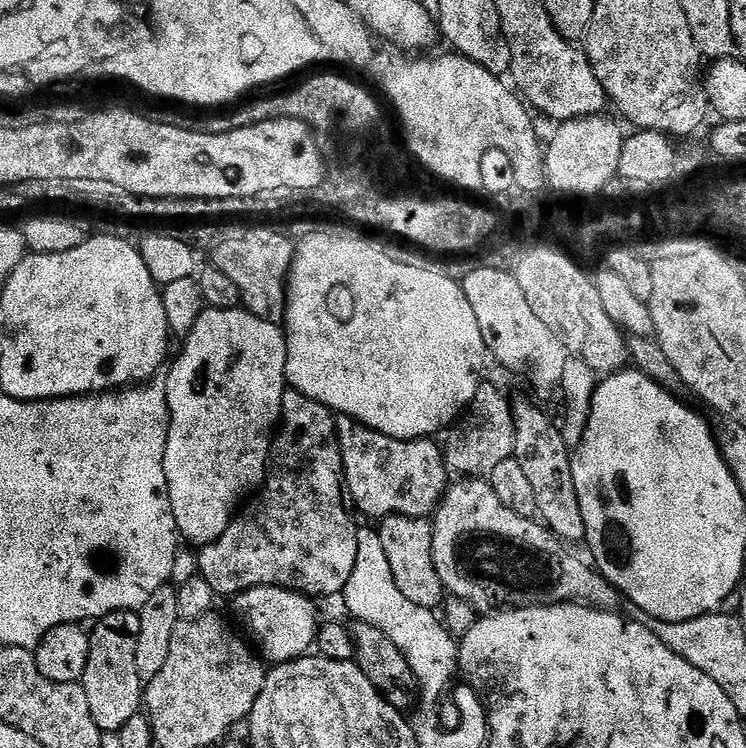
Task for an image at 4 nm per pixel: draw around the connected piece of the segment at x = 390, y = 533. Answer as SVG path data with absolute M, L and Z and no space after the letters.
M385 516L379 521L378 531L382 538L382 551L390 562L390 574L394 574L398 590L402 590L402 594L406 594L406 598L410 598L414 606L439 609L439 604L446 599L446 593L442 578L438 578L438 570L434 566L431 519L418 516Z

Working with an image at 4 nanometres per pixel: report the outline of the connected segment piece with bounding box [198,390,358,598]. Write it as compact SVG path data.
M295 390L285 391L278 431L268 454L268 474L262 487L243 505L230 527L213 544L205 544L199 549L199 575L210 582L217 597L234 598L251 588L285 588L309 598L339 597L343 593L358 556L358 524L352 521L354 512L346 495L336 421L334 413L314 402L314 398L306 398L306 394Z

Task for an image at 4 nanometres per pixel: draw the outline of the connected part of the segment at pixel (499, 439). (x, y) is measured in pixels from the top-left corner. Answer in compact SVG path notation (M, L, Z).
M488 382L481 383L476 389L474 398L468 403L466 411L457 419L456 423L447 429L446 437L448 441L443 441L442 451L444 462L457 477L460 478L488 478L492 471L502 462L513 459L514 450L514 414L512 413L512 400L504 397L504 392L500 388Z

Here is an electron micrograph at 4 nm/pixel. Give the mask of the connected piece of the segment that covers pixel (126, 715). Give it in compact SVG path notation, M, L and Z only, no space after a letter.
M139 611L111 612L101 616L91 625L88 641L90 658L86 662L83 685L86 702L90 702L90 714L103 732L120 732L130 718L141 715L138 668L134 666L136 639L140 629Z

